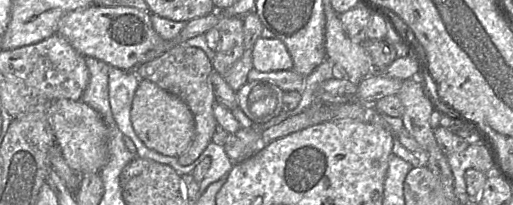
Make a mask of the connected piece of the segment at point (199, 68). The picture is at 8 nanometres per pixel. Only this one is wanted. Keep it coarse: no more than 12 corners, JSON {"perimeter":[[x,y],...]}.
{"perimeter":[[174,43],[134,69],[183,100],[195,128],[178,157],[193,163],[217,125],[205,52]]}

